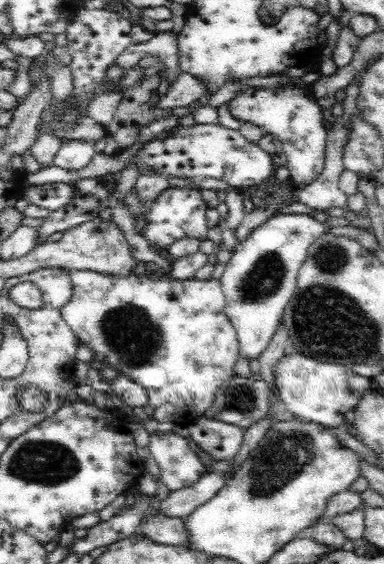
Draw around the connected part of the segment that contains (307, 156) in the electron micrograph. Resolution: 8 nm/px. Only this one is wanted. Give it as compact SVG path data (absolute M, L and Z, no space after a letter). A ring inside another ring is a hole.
M281 86L271 89L247 87L241 95L233 97L230 112L240 122L251 122L264 133L271 133L281 141L289 168L289 179L297 189L302 189L317 179L324 169L325 139L327 129L321 119L327 115L320 105L308 95L306 87Z

